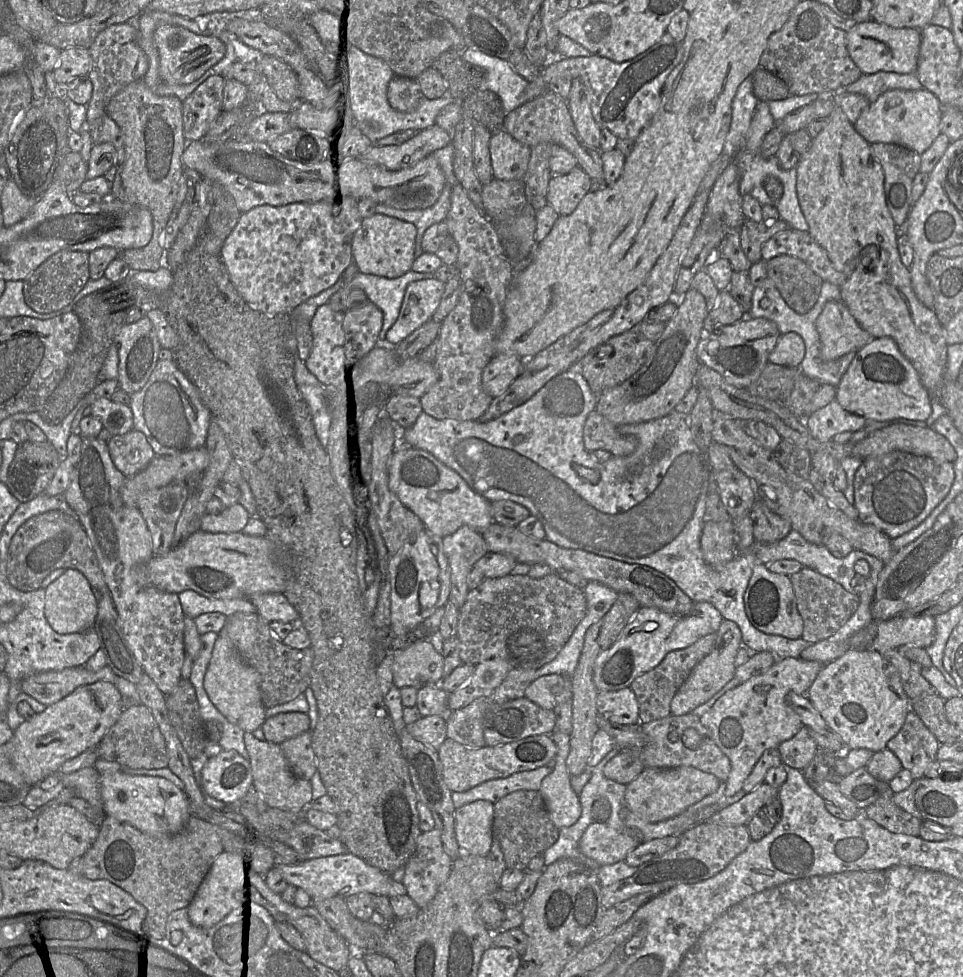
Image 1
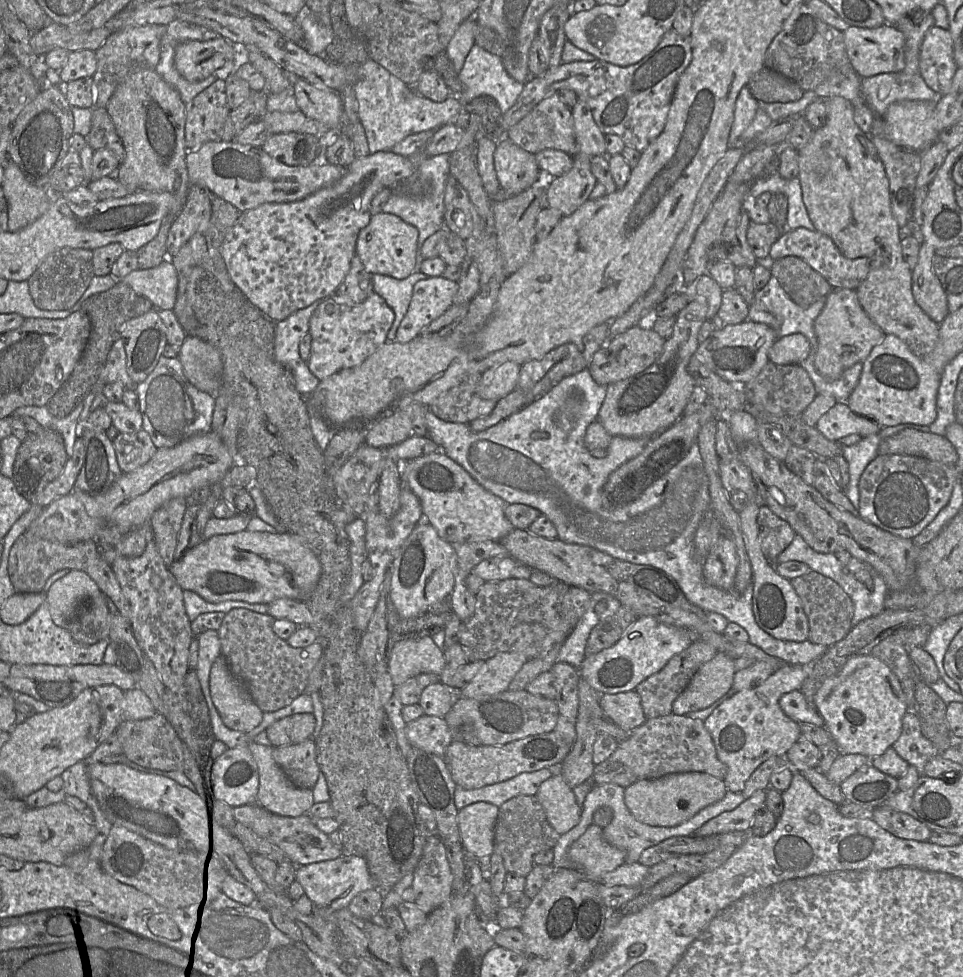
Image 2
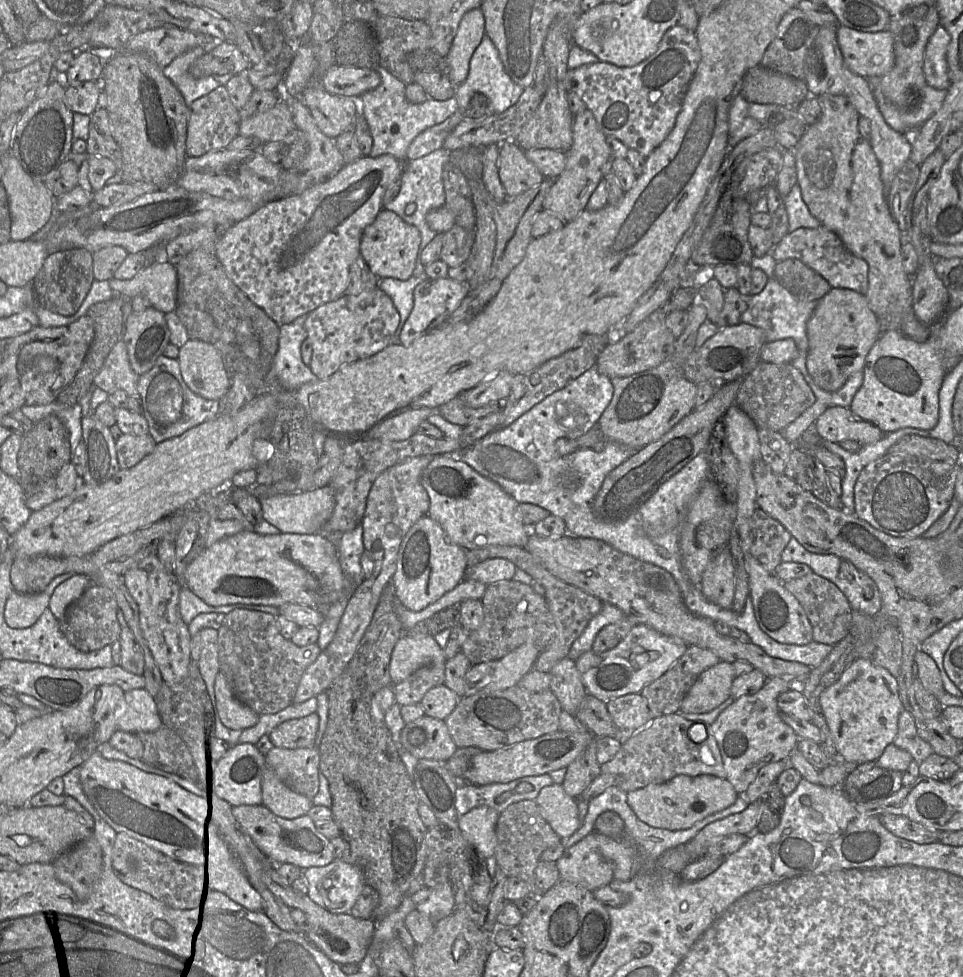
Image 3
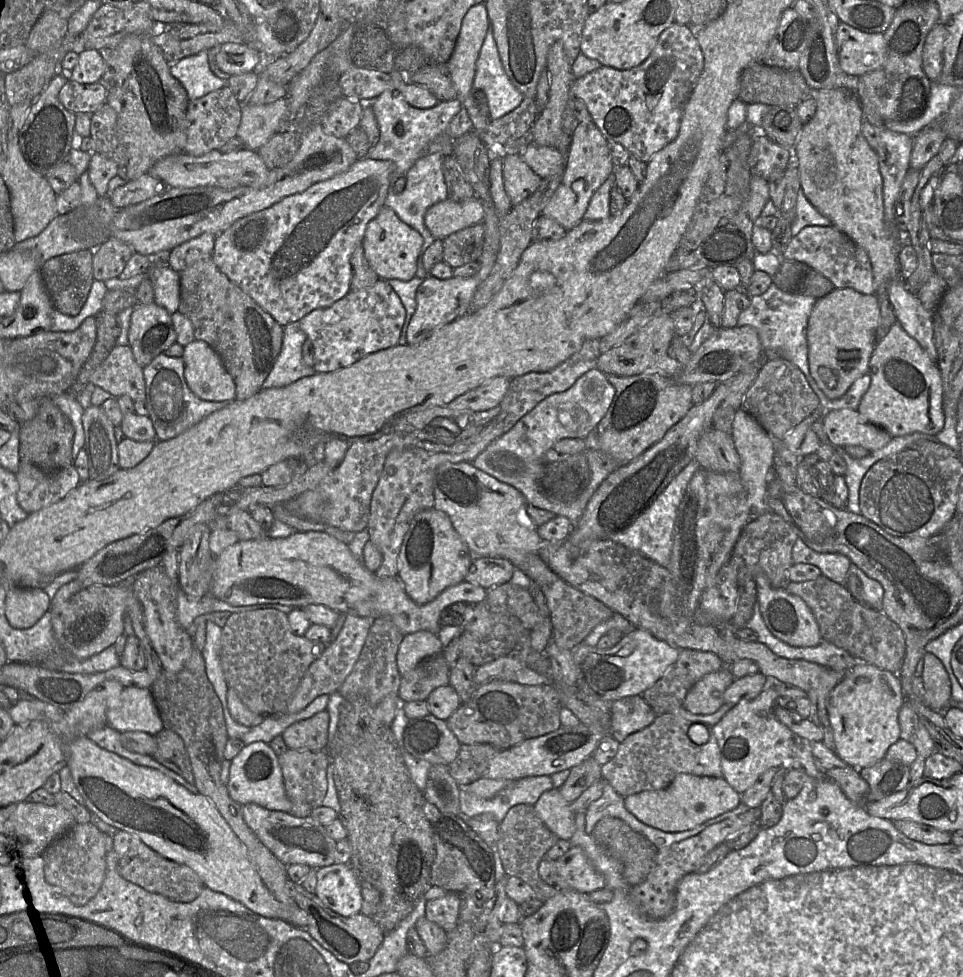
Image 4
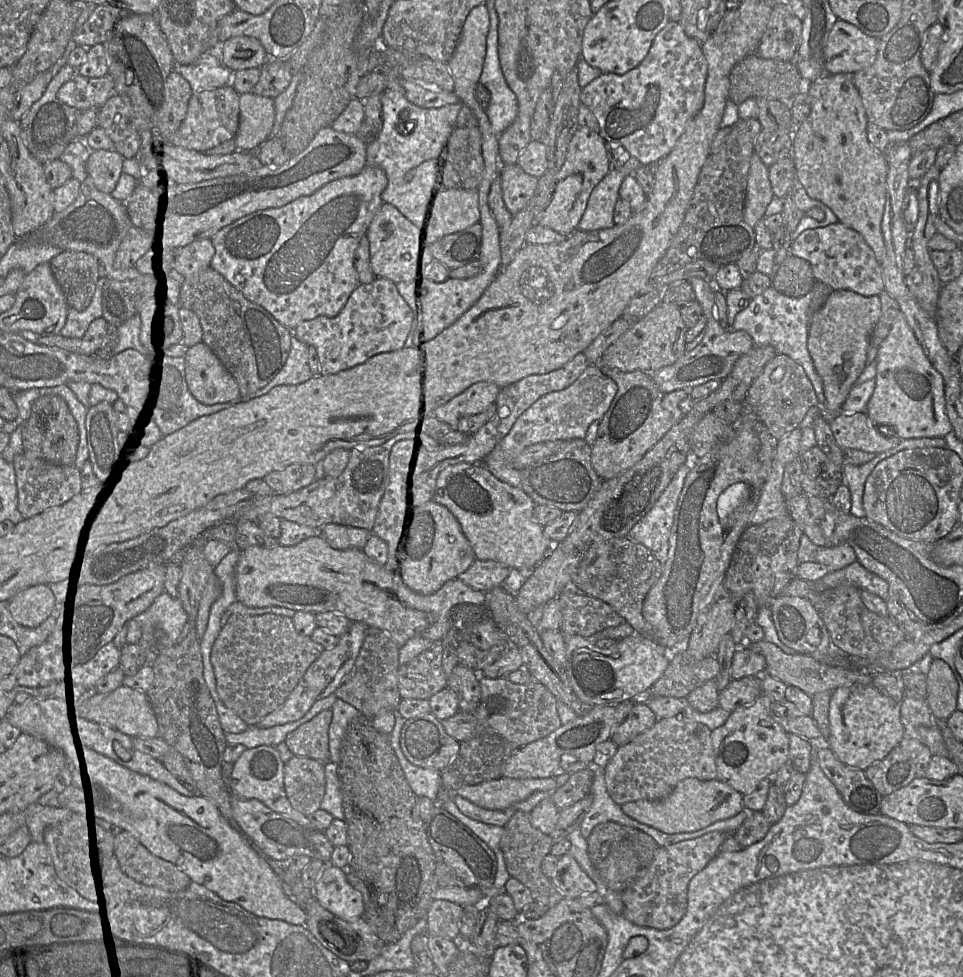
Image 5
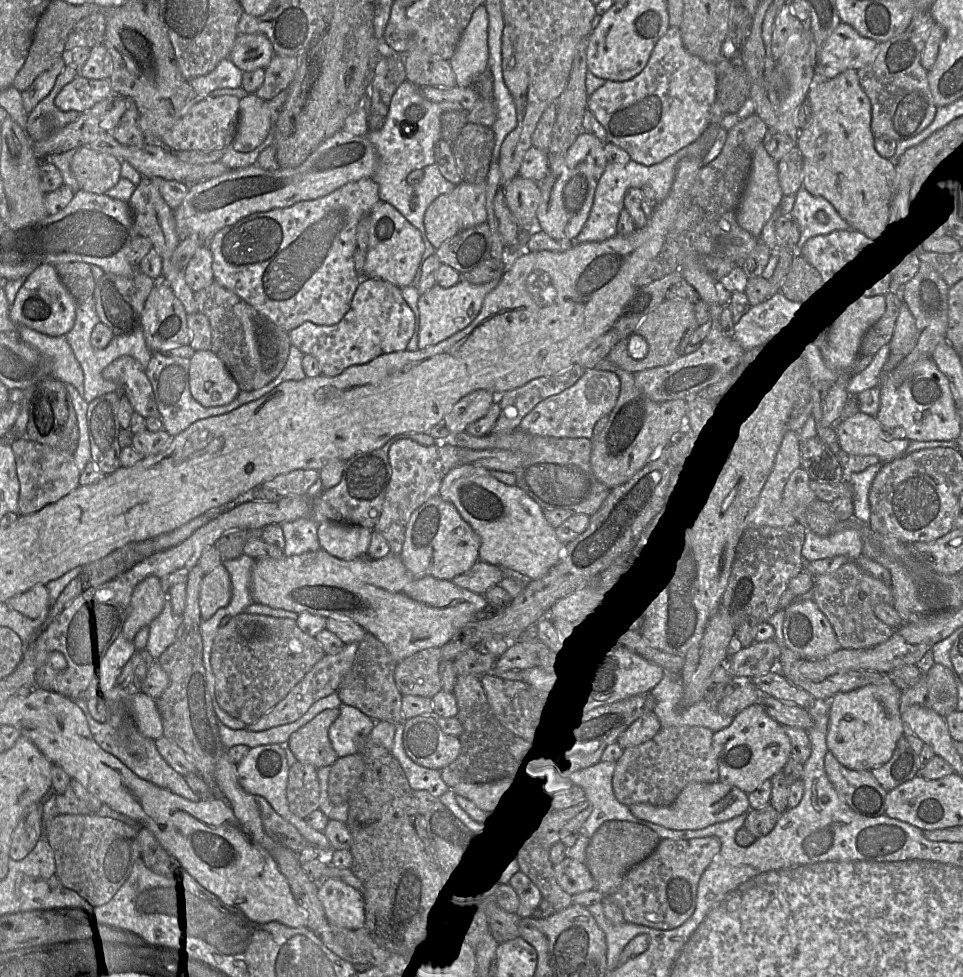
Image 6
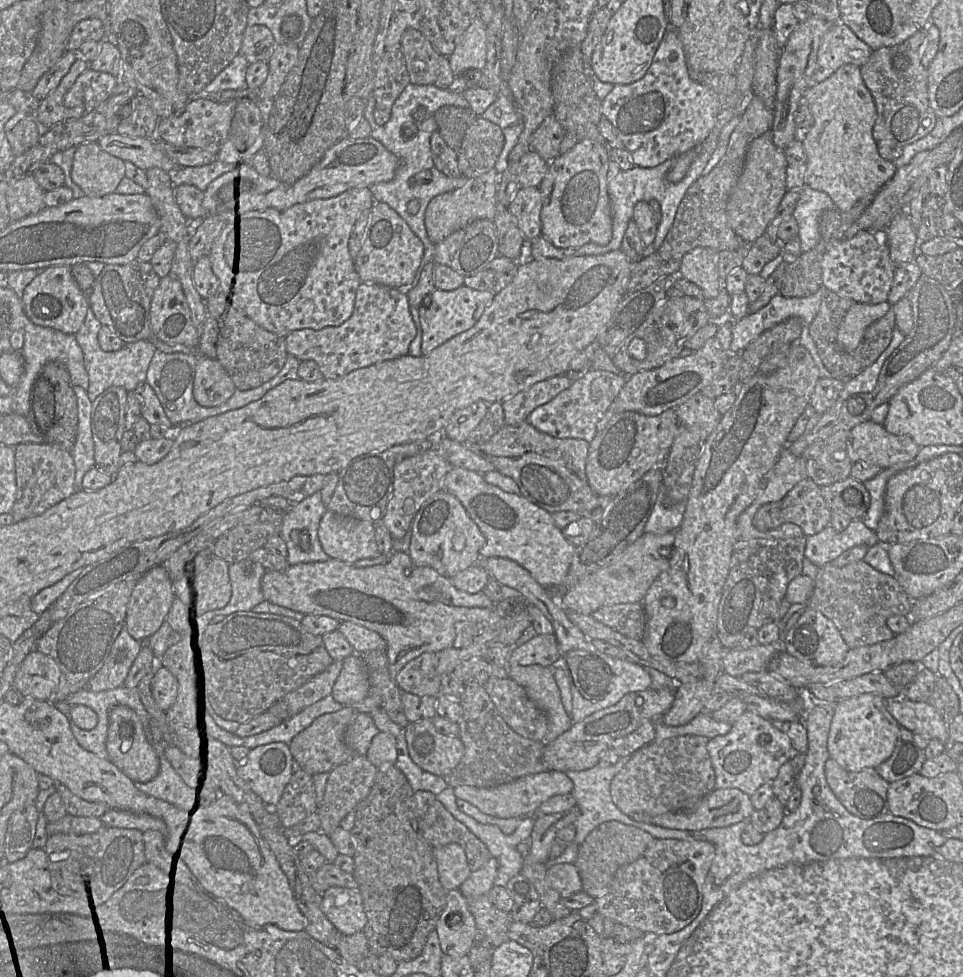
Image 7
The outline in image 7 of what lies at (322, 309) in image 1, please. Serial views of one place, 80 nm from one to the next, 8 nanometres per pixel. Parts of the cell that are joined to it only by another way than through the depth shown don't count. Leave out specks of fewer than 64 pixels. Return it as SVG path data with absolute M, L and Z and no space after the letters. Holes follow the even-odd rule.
M361 282L356 290L353 313L348 320L339 326L293 331L286 337L286 349L288 354L300 362L314 361L323 379L333 380L354 370L407 355L415 336L416 327L410 313L407 292L404 289Z

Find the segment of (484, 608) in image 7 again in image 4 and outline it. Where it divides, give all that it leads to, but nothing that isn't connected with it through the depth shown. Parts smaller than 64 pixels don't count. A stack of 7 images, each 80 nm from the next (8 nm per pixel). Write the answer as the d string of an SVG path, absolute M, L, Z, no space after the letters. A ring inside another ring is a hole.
M310 531L295 532L286 538L268 537L261 540L238 540L228 546L215 557L210 593L217 599L234 606L280 604L302 609L308 605L318 604L340 614L354 614L373 619L387 617L405 636L417 631L429 631L437 634L441 629L440 615L446 607L457 602L484 603L487 590L464 580L446 588L433 601L425 605L418 605L409 598L397 577L377 577L375 572L369 571L362 561L353 556L348 544L326 532Z

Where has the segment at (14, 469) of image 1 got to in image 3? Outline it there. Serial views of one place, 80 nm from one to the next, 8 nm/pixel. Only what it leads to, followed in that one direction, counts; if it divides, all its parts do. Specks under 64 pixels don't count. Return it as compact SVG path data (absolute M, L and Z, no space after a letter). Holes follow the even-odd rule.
M48 415L35 422L32 428L21 436L17 455L19 469L17 480L24 491L24 500L26 494L37 492L46 481L70 463L71 458L69 432L63 422L55 415Z

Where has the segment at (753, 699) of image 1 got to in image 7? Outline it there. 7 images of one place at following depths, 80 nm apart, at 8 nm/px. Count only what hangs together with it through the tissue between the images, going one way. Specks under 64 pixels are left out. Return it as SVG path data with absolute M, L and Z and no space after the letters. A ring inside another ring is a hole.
M746 710L723 736L709 740L707 744L715 772L715 788L737 788L753 795L763 784L772 783L780 767L794 755L790 738L777 729L770 720Z

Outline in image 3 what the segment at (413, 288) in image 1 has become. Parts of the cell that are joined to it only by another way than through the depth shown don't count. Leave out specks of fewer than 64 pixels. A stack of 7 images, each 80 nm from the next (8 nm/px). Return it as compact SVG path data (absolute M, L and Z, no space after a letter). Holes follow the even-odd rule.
M450 278L426 279L414 289L414 305L400 332L400 344L408 346L420 336L444 325L471 291L468 281Z

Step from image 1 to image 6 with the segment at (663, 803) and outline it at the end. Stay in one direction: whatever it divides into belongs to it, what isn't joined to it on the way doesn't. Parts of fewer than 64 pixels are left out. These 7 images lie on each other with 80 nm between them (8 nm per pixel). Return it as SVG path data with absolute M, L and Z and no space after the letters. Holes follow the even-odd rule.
M720 781L689 783L676 800L668 806L637 803L628 807L634 817L672 830L703 829L712 824L730 820L750 810L748 794L734 785Z

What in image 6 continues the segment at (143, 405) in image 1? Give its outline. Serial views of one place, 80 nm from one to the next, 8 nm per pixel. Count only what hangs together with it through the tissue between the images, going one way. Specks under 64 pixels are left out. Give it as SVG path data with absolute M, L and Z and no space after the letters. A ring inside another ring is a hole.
M153 352L145 369L160 413L163 430L172 437L197 420L227 413L227 404L225 406L204 407L192 397L189 389L189 365L190 359L188 358L166 356L161 352Z

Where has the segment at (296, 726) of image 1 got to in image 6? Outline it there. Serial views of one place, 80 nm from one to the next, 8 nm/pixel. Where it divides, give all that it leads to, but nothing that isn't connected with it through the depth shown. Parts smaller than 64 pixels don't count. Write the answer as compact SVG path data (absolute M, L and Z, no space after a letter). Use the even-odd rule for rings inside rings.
M339 708L326 709L293 732L287 747L297 761L315 768L332 766L339 758L329 740L329 728L339 716Z

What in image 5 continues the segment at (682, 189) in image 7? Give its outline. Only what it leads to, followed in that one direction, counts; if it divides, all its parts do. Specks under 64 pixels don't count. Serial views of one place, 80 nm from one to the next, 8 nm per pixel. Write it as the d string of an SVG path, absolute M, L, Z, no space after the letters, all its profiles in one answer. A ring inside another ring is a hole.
M637 164L611 168L607 175L593 189L578 229L594 231L614 226L614 208L620 198L619 190L627 175L633 174Z

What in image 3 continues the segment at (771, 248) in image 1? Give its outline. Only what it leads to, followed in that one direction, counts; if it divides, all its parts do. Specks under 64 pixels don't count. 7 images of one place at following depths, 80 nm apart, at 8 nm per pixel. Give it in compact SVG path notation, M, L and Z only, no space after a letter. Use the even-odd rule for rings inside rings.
M823 225L818 228L798 228L787 233L774 246L771 254L777 262L788 258L799 259L824 277L833 288L851 289L863 295L867 293L868 263L864 259L853 255L846 248L841 238Z

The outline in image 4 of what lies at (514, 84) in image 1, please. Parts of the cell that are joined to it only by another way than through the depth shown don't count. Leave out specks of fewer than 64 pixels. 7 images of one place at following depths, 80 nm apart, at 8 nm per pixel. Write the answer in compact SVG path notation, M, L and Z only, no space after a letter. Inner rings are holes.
M489 21L489 28L487 30L485 39L483 41L483 44L479 53L479 57L476 61L476 70L475 70L475 76L474 76L472 86L473 86L473 90L482 90L486 93L487 98L488 98L490 120L495 120L508 114L509 112L517 108L524 98L523 94L512 84L507 74L505 73L505 70L500 60L500 56L498 53L498 48L497 48L495 39L494 39L493 31L490 26L490 21Z

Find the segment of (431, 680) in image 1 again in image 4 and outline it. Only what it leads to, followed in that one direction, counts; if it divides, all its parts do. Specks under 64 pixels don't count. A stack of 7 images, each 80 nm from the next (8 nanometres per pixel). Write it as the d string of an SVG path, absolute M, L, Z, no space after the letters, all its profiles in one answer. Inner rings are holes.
M417 631L403 636L397 651L399 674L405 675L427 657L443 652L439 638L429 631Z

